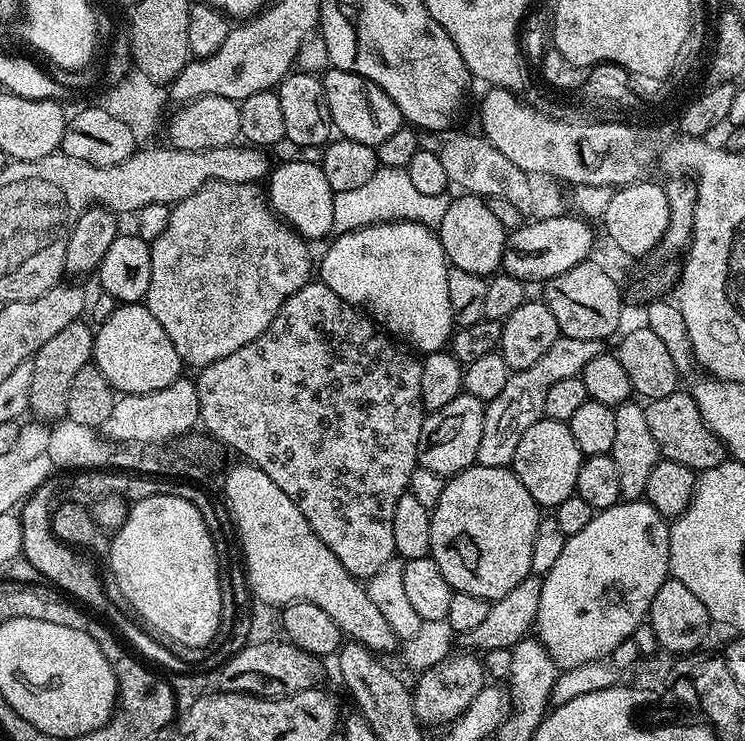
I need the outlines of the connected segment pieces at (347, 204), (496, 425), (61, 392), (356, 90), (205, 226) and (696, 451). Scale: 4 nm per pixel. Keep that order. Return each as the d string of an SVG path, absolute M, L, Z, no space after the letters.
M377 168L370 182L358 186L358 190L346 190L334 195L333 229L337 233L352 232L371 224L390 224L394 220L412 220L433 230L439 229L448 209L450 196L442 194L422 194L410 182L410 174L403 168Z
M561 336L554 342L554 346L550 346L550 350L546 350L546 354L542 354L542 358L538 358L538 362L534 362L534 366L511 373L502 394L487 401L476 463L495 468L509 467L514 458L514 450L518 450L518 442L522 442L522 434L526 434L534 422L545 419L546 393L550 391L550 386L554 386L558 378L579 376L586 362L590 362L590 358L598 358L598 354L605 351L605 348L605 341L602 340Z
M83 319L76 320L64 327L59 334L54 334L46 346L42 346L32 357L32 373L30 374L30 398L28 412L37 421L61 420L66 417L66 397L70 390L70 382L77 376L82 366L90 363L92 358L93 329Z
M329 67L322 76L326 90L326 102L330 106L332 127L345 140L373 146L386 142L394 130L402 127L398 106L374 82L353 72Z
M217 180L206 182L194 194L190 194L190 198L182 198L182 202L171 205L168 221L162 234L158 234L158 238L151 241L151 245L150 290L146 297L148 309L150 314L154 314L154 318L158 318L162 330L166 330L166 334L170 334L170 342L174 342L174 350L178 350L181 361L185 365L193 364L193 369L196 370L205 368L210 362L218 362L218 358L226 358L226 354L234 354L234 350L242 350L242 346L246 346L246 342L254 342L254 338L258 338L258 334L262 334L266 330L266 326L270 326L270 322L274 322L274 318L278 314L278 310L282 310L286 298L290 298L290 294L302 290L302 286L310 283L314 276L314 256L312 260L311 254L308 253L309 241L298 235L294 229L289 228L273 212L265 189L259 183L239 184L238 182L218 182Z
M678 390L674 394L666 394L666 398L647 401L644 413L663 459L678 462L699 474L718 466L726 458L724 443L712 433L710 426L706 426L691 391Z

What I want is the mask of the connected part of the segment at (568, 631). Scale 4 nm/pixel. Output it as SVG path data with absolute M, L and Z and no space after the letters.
M624 500L619 504L609 508L601 508L596 513L596 517L578 534L567 537L565 545L562 546L561 556L557 559L548 573L542 576L544 585L542 586L542 599L538 601L538 614L534 625L535 635L546 646L548 656L556 661L557 669L563 670L582 666L591 660L602 660L611 657L614 646L618 642L626 642L632 639L634 630L638 630L640 624L648 620L648 611L654 602L654 594L664 585L665 580L669 579L668 563L670 562L670 524L665 516L658 514L654 506L650 506L647 500Z

